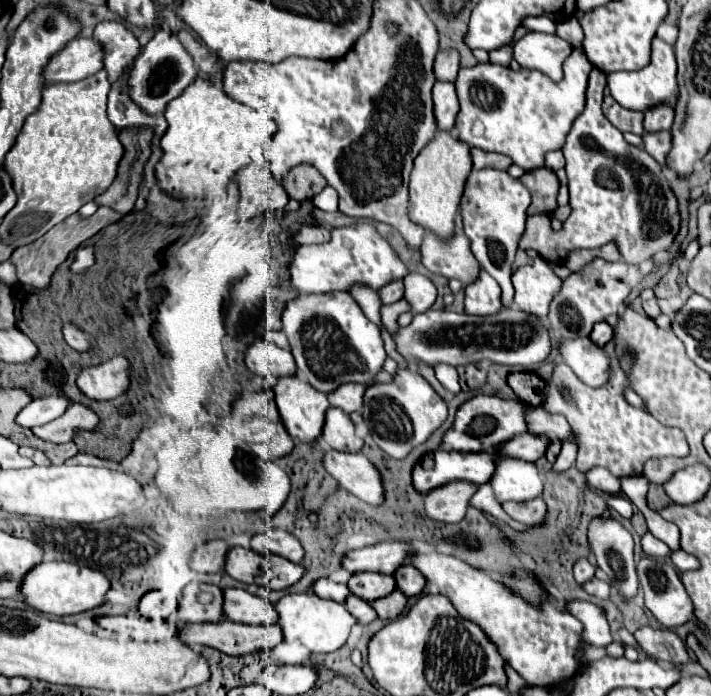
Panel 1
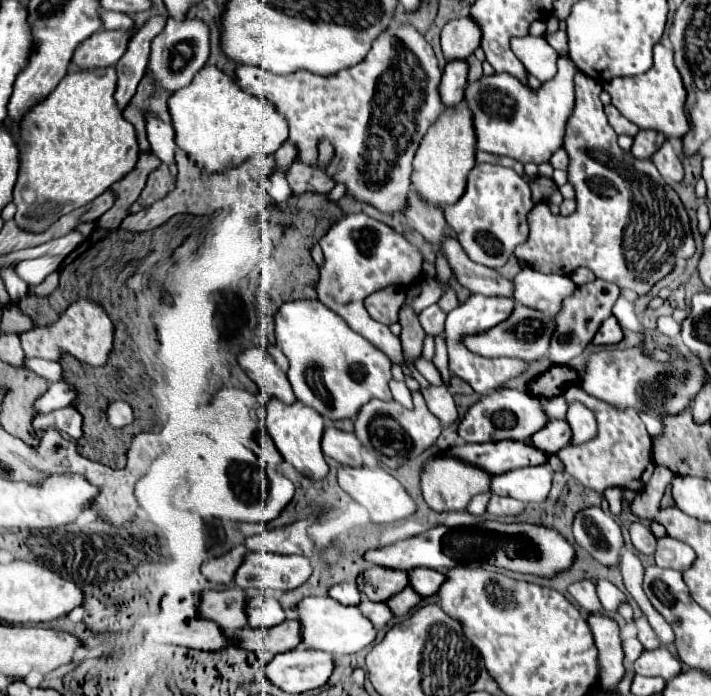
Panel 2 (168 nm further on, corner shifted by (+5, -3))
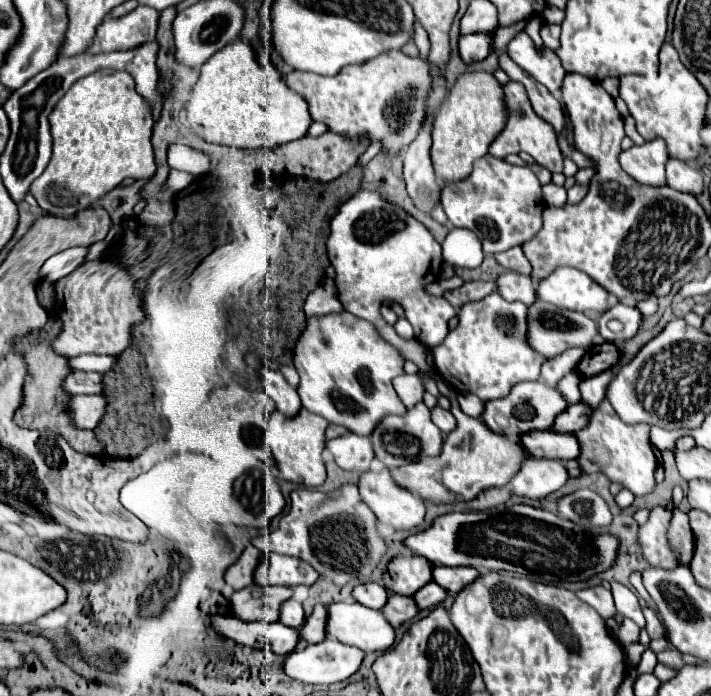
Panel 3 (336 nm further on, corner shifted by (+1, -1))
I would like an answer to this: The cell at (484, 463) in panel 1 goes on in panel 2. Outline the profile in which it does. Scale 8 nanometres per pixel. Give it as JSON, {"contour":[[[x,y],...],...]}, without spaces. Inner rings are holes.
{"contour":[[[513,440],[489,444],[465,444],[461,448],[453,448],[451,454],[487,470],[489,474],[503,474],[523,466],[539,466],[545,464],[549,456],[543,450],[537,450],[533,444]]]}

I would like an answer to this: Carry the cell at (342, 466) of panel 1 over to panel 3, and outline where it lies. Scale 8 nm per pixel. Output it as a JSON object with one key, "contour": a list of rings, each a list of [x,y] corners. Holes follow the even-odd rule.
{"contour":[[[389,470],[363,472],[359,478],[359,492],[379,522],[389,524],[395,530],[409,530],[423,524],[423,498],[401,488]]]}

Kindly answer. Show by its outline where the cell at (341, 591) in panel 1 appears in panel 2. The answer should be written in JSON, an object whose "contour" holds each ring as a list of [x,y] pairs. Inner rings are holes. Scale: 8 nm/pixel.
{"contour":[[[337,584],[329,590],[329,596],[345,606],[357,606],[357,602],[361,602],[361,592],[355,584]]]}

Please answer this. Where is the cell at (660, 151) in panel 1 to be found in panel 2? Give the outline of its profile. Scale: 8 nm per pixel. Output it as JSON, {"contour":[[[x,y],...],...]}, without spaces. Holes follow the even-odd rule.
{"contour":[[[665,142],[661,146],[661,150],[657,150],[657,154],[653,156],[653,164],[657,166],[657,170],[665,178],[665,182],[671,184],[671,182],[683,180],[683,164],[669,142]]]}

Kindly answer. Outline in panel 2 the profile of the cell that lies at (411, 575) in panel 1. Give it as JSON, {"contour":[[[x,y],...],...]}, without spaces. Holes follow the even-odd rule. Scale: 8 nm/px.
{"contour":[[[417,568],[409,572],[409,584],[419,592],[421,596],[433,596],[441,588],[441,582],[445,582],[445,574],[437,570],[425,570]]]}

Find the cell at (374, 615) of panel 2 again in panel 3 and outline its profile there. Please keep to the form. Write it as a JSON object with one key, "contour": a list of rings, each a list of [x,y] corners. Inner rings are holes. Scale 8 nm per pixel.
{"contour":[[[389,592],[389,598],[387,598],[387,604],[381,608],[381,614],[385,616],[385,620],[397,628],[401,626],[403,622],[409,622],[417,616],[417,606],[413,604],[413,598],[409,596],[397,596],[393,592]]]}

